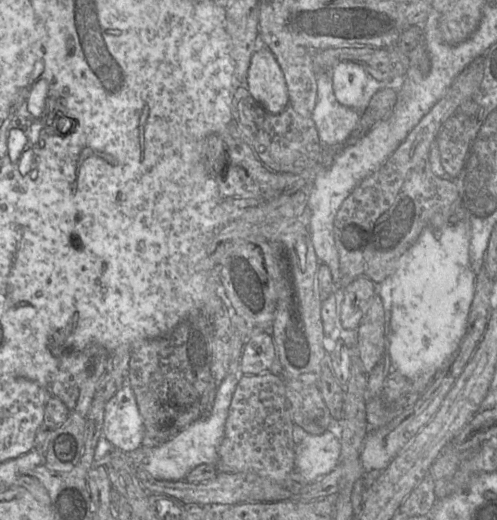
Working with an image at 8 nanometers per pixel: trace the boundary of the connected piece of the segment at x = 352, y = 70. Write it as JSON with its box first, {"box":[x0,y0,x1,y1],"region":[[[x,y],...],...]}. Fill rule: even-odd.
{"box":[331,62,368,108],"region":[[[355,62],[338,63],[331,70],[333,91],[337,101],[346,107],[359,108],[368,74]]]}

